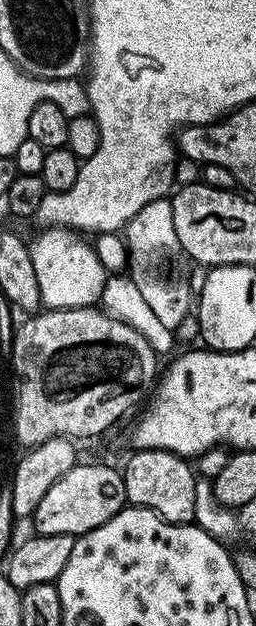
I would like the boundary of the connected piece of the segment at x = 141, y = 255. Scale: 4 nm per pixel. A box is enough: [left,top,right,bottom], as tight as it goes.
[122,198,194,331]

